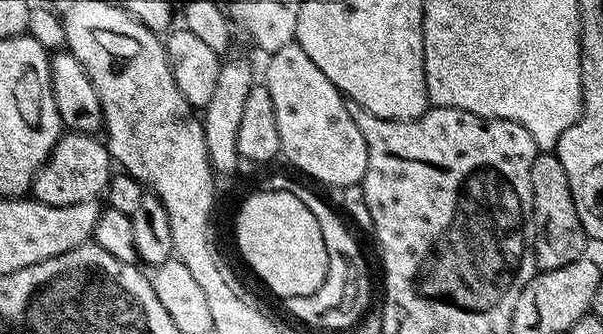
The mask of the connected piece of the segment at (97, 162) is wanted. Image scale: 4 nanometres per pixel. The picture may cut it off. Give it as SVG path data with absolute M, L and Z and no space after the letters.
M80 131L64 133L43 168L35 174L30 194L45 205L81 205L81 201L99 199L106 192L112 174L111 152L102 138L82 135Z

